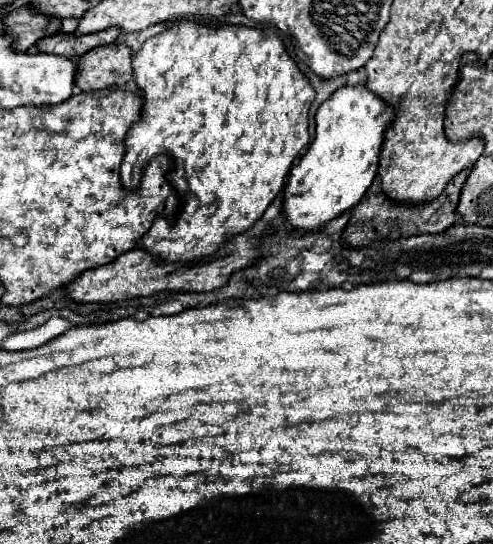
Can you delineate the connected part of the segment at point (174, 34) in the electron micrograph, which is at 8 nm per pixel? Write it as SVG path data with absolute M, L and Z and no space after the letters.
M181 19L181 21L173 23L169 29L165 29L163 33L145 41L141 51L135 53L135 57L133 57L133 69L135 69L137 85L143 91L145 105L143 105L141 123L135 123L127 135L127 155L121 163L121 181L129 191L137 189L141 183L141 171L147 165L147 161L155 155L167 153L175 159L175 165L177 165L175 171L169 173L169 181L173 183L173 187L177 189L179 199L181 199L181 211L175 217L175 225L169 225L169 221L165 217L157 217L153 227L149 229L149 233L141 239L141 247L147 249L149 253L153 253L155 257L165 259L165 261L193 261L193 259L199 259L203 255L211 255L221 245L225 245L225 241L229 237L249 229L257 219L261 219L265 209L269 207L269 203L283 189L293 161L297 159L301 149L309 143L307 113L309 113L309 107L315 99L315 91L313 91L309 79L299 71L297 63L289 57L281 37L273 29L255 29L255 27L243 27L243 25L219 25L219 23L215 25L215 23L207 23L207 21Z

